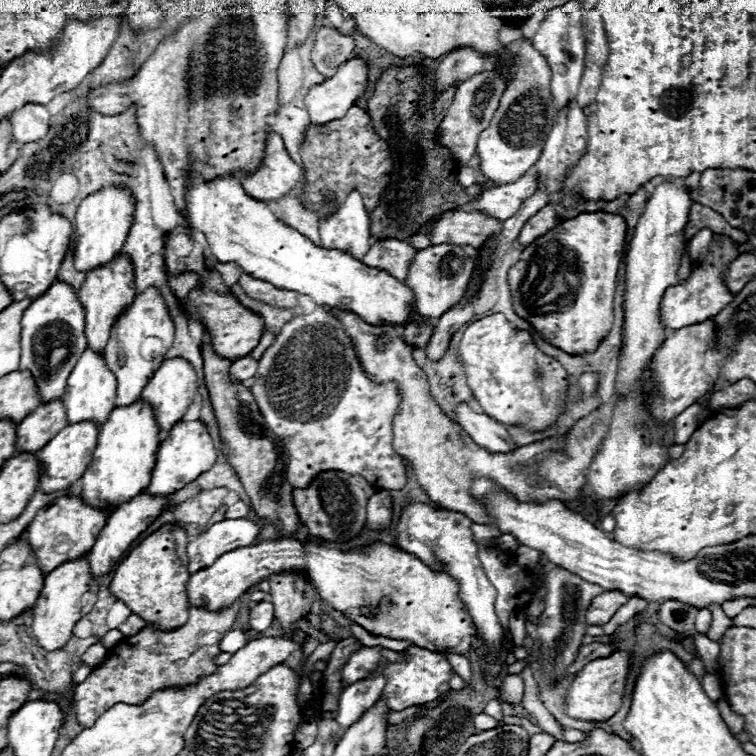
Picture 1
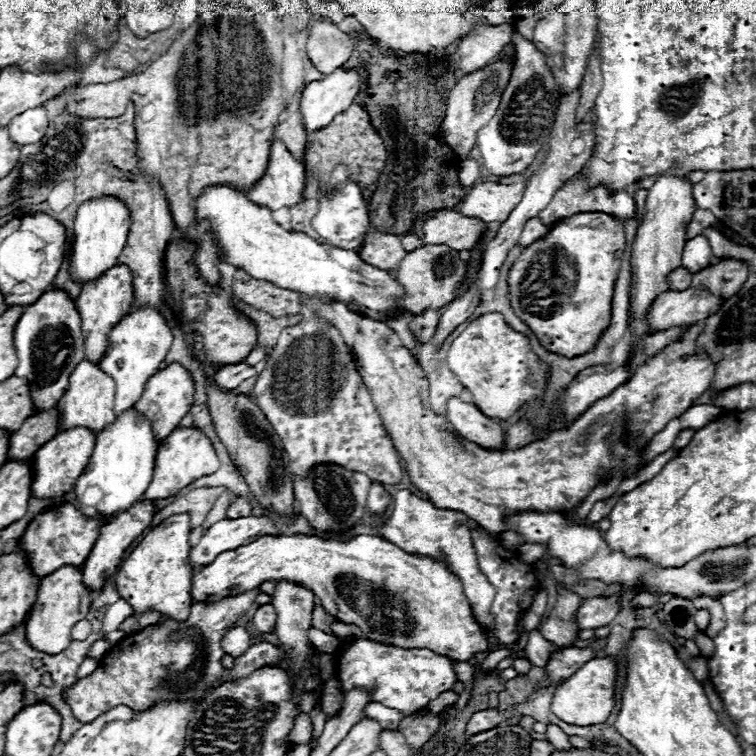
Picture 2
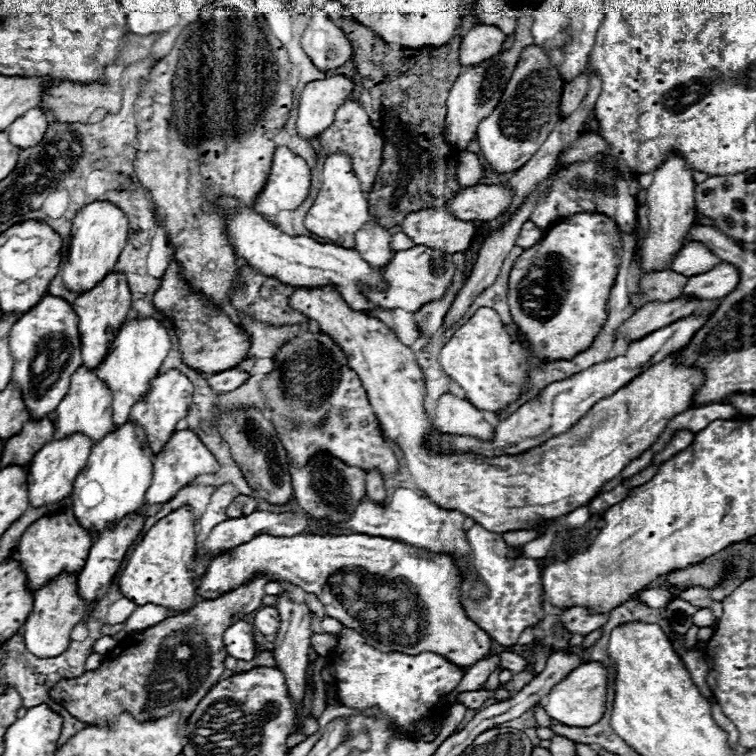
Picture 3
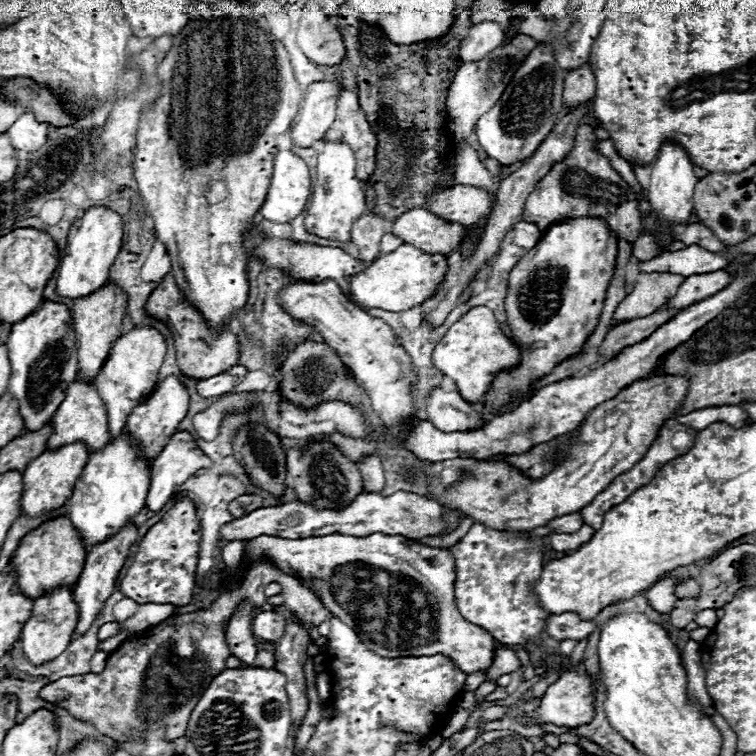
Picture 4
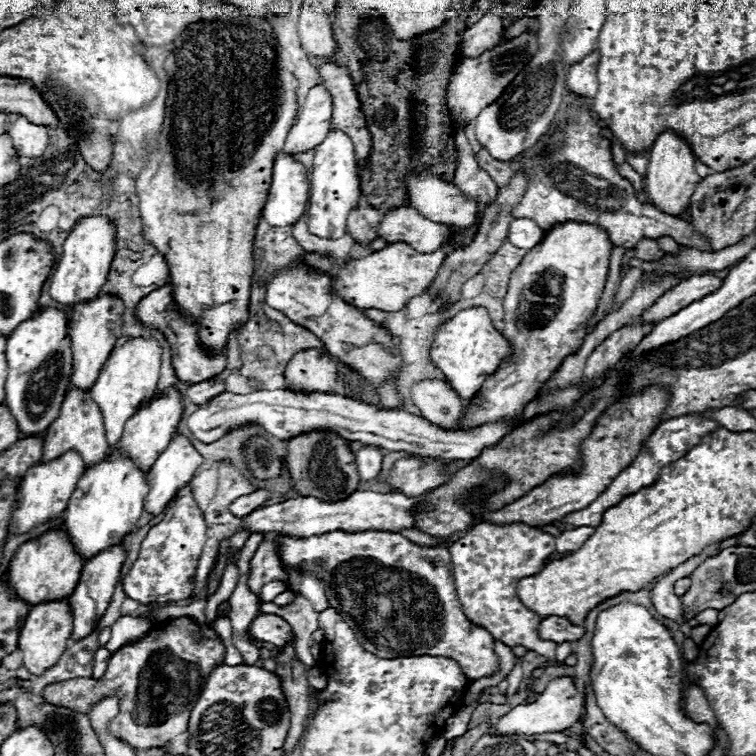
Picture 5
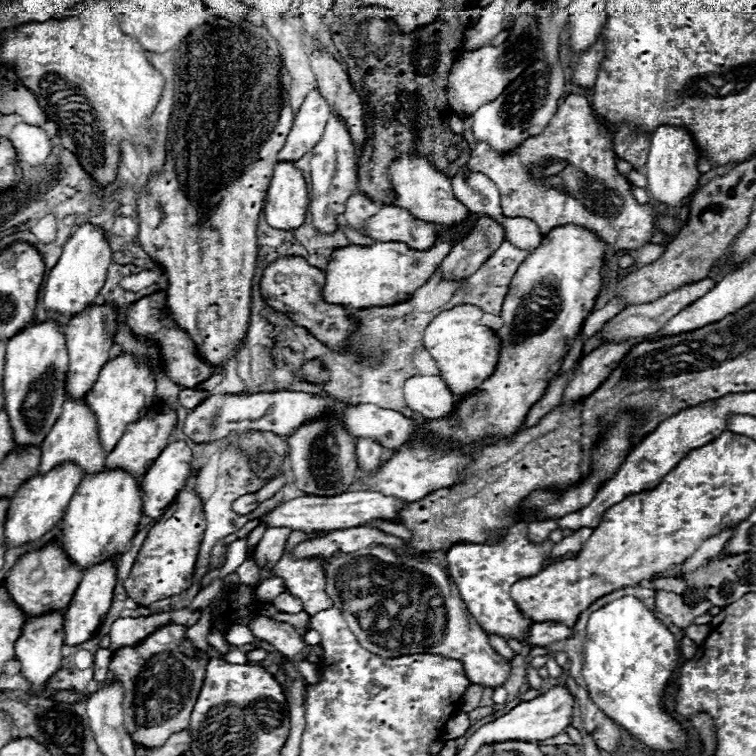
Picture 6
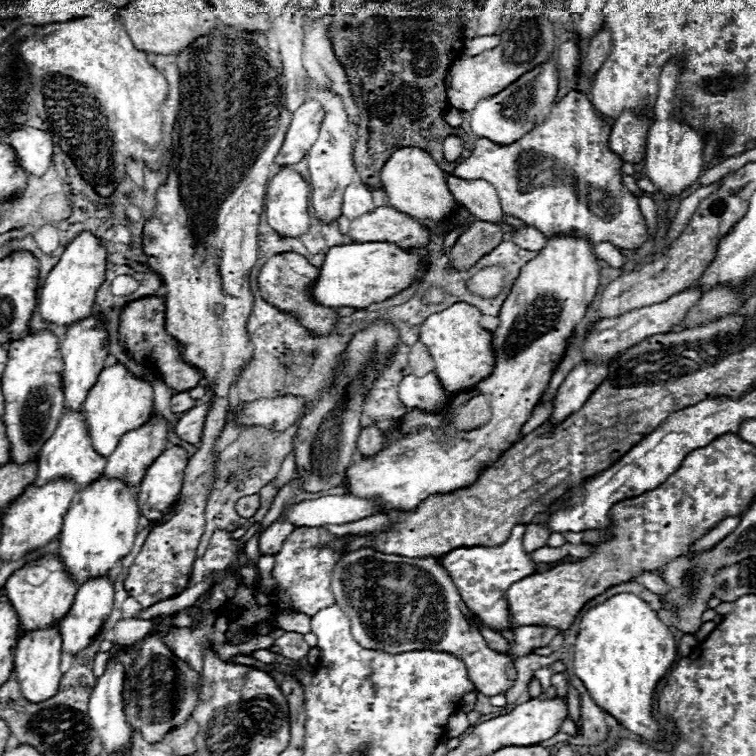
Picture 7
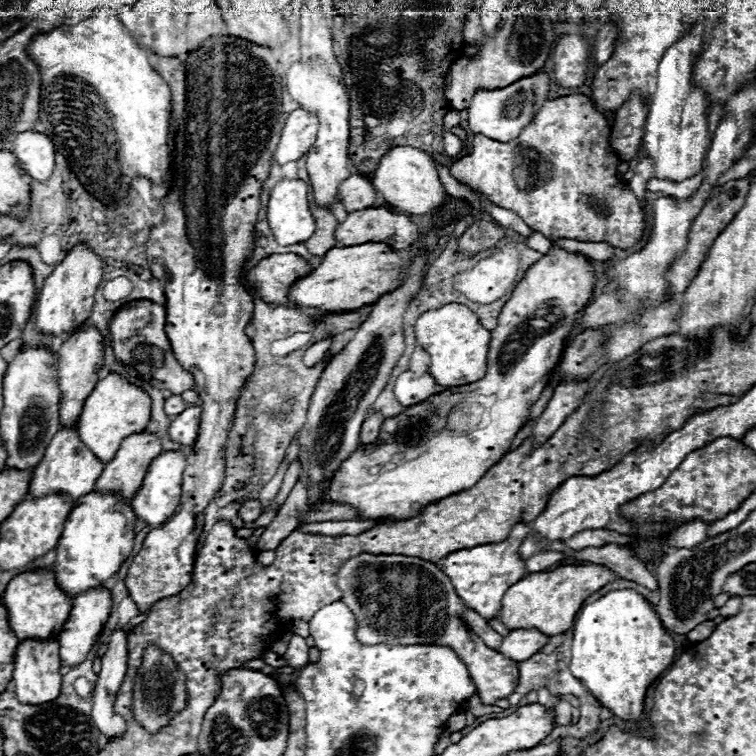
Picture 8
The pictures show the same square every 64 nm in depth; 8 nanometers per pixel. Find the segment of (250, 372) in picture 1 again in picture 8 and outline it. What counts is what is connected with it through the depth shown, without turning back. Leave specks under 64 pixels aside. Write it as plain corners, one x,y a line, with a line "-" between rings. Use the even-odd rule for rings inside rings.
172,394
166,398
166,404
164,404
164,410
168,416
176,416
180,412
184,412
188,408
188,404
182,400
180,394

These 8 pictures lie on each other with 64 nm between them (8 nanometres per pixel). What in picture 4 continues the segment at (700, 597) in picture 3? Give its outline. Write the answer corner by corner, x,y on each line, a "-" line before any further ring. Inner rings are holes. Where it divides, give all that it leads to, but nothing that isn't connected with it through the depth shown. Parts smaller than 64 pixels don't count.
684,580
676,586
676,596
678,598
696,598
700,594
700,586
696,580

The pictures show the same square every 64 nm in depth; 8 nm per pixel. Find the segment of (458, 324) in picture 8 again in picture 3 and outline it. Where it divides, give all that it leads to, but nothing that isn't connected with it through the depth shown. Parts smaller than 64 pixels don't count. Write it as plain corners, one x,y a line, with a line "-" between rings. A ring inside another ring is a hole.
480,308
466,324
462,324
454,338
442,348
440,364
444,372
466,390
466,398
478,410
484,412
504,412
512,402
520,398
522,392
530,390
532,382
528,376
526,362
528,350
522,348
520,340
510,336
498,312
492,308

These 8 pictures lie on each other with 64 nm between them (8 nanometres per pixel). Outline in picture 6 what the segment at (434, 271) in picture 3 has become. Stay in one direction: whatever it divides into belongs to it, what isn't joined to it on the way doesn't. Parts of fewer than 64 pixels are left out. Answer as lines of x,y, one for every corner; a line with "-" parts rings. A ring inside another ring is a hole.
378,242
370,248
346,246
332,254
326,270
324,300
352,308
388,308
400,304
408,294
414,294
428,282
438,264
450,252
450,244
442,242
428,252
418,252
402,242

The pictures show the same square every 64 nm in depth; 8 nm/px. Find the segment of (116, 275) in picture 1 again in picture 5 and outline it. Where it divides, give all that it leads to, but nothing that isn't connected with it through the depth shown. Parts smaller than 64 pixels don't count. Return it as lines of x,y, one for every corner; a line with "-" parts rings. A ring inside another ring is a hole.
112,294
98,296
94,300
76,304
72,308
70,322
68,322
68,334
72,340
72,354
74,354
74,368
72,368
72,380
70,380
72,388
88,390
96,382
116,340
122,336
122,332
120,332
122,314
124,314
124,304
118,296
112,296

